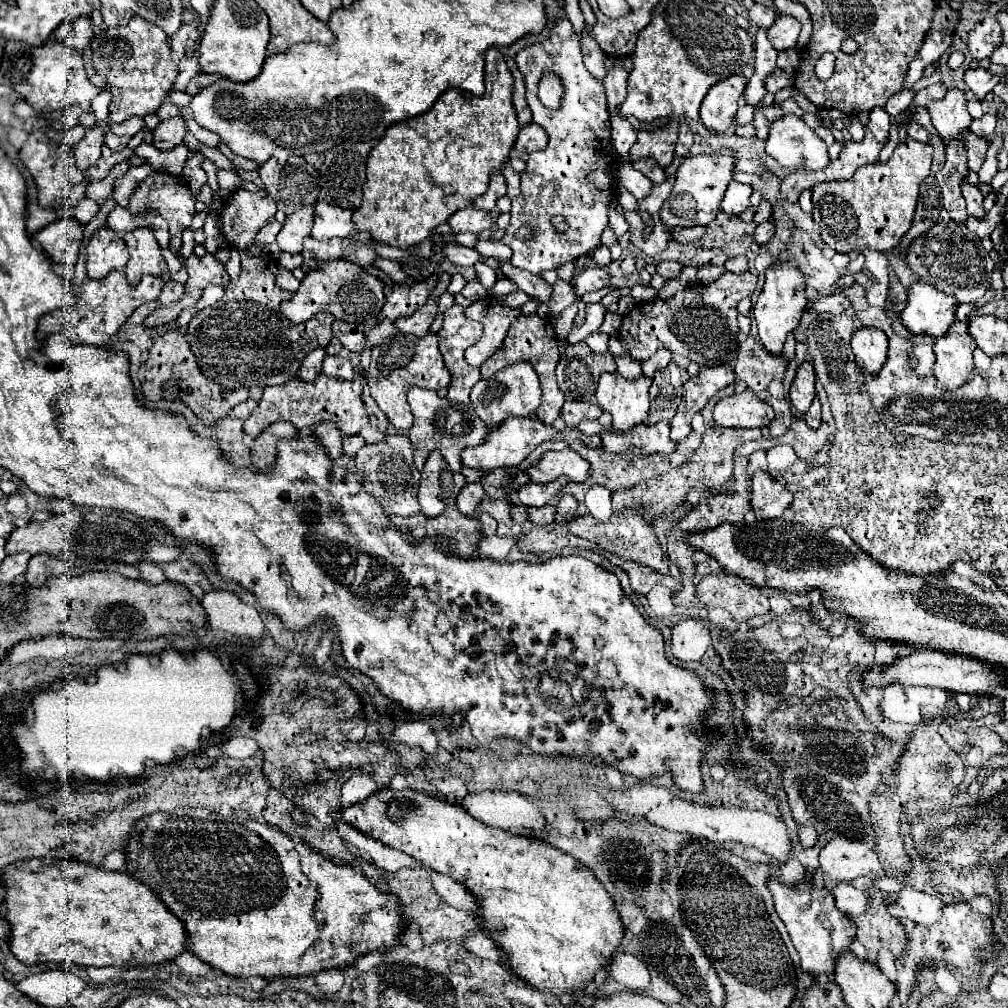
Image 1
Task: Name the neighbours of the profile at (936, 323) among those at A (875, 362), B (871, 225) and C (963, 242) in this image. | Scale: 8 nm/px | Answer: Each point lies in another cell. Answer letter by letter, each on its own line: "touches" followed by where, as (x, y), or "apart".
A: apart
B: apart
C: touches (939, 290)

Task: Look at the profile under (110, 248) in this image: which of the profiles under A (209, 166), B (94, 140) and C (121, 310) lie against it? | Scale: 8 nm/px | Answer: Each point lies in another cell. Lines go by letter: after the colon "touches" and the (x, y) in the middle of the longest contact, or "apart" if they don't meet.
A: apart
B: apart
C: touches (105, 275)

